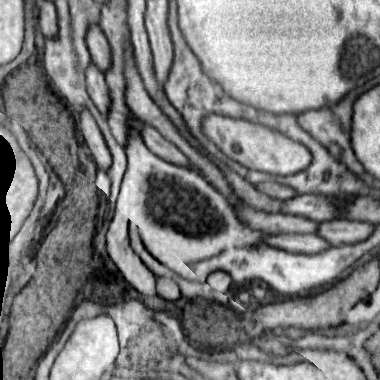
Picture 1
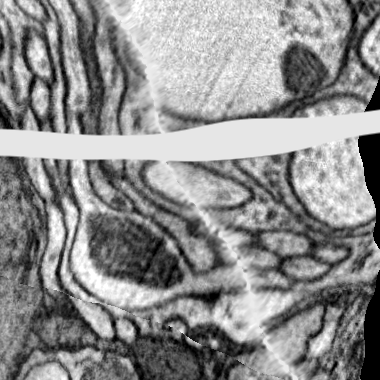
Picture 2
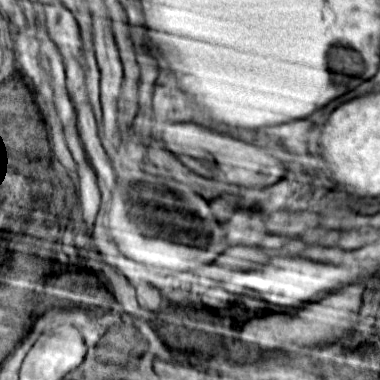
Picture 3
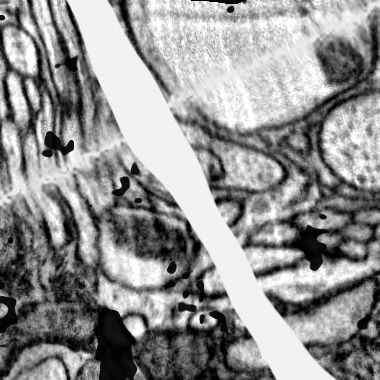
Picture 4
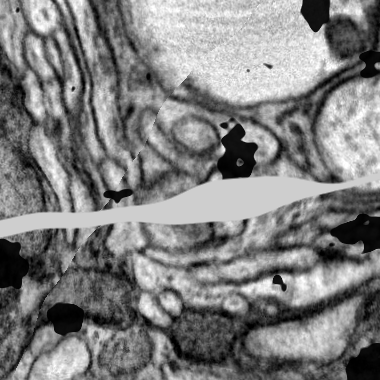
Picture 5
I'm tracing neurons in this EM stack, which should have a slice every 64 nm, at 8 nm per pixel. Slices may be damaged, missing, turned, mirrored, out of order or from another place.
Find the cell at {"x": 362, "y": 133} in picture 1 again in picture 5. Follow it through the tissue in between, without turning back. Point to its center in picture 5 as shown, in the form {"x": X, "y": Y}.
{"x": 367, "y": 134}

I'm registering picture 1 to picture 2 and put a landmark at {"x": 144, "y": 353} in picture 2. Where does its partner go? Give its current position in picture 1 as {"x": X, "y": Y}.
{"x": 193, "y": 320}

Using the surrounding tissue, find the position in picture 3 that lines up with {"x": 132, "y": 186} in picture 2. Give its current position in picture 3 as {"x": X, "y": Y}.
{"x": 165, "y": 149}

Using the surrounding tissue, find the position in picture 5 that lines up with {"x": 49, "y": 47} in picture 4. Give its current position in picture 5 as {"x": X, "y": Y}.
{"x": 77, "y": 14}

